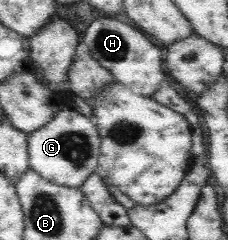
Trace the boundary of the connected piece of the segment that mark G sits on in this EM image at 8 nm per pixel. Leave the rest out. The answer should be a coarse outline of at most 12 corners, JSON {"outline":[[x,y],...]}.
{"outline":[[63,106],[28,135],[29,168],[79,188],[100,170],[95,122]]}

